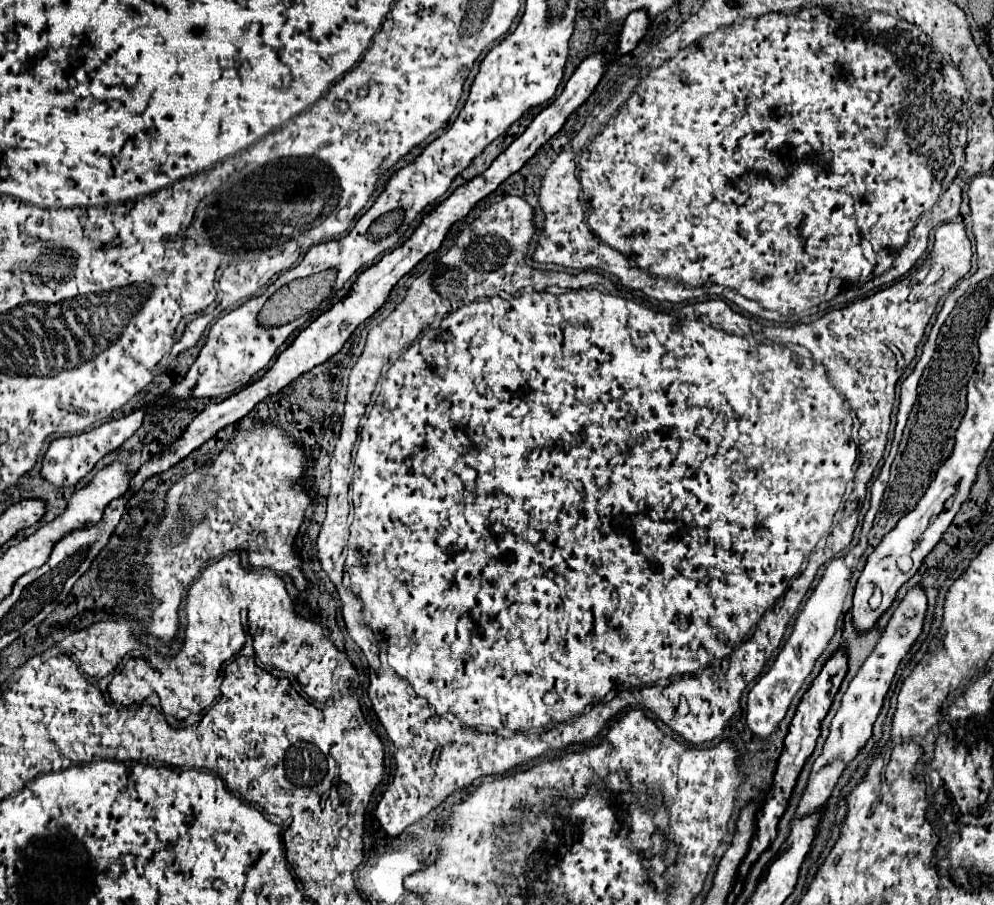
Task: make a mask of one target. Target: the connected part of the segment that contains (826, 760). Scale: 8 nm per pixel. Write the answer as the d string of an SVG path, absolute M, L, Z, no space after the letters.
M916 585L906 593L906 597L894 609L892 619L888 621L886 631L882 633L882 639L878 641L874 653L870 653L870 657L864 661L862 669L850 681L850 685L842 697L842 707L838 709L838 713L832 719L830 735L824 743L822 755L816 759L816 763L812 767L810 781L808 781L808 787L806 787L802 801L798 805L796 817L802 817L804 813L812 813L826 803L826 799L832 795L832 789L836 787L842 771L848 767L848 763L862 751L866 741L872 737L872 725L874 725L874 721L884 705L884 697L890 689L890 683L896 675L896 669L898 669L900 661L904 659L904 655L910 651L910 647L916 643L916 639L922 633L926 607L928 607L926 591L922 589L922 585Z

